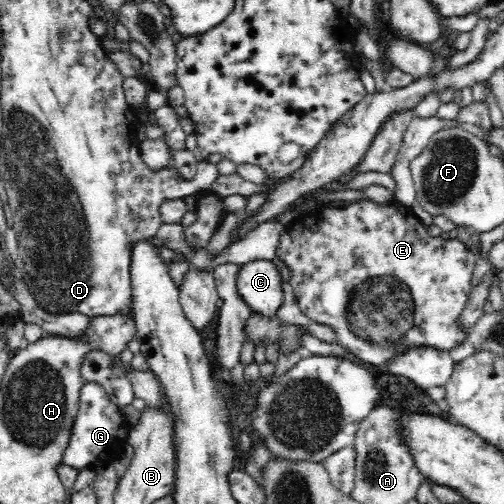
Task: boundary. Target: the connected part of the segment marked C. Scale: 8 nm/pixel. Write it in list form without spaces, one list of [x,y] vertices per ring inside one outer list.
[[[252,260],[241,265],[238,292],[254,313],[274,317],[284,300],[282,275],[273,260]]]

